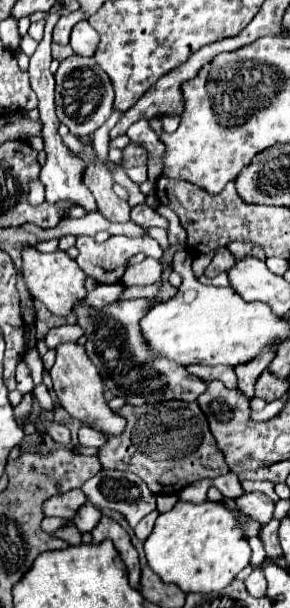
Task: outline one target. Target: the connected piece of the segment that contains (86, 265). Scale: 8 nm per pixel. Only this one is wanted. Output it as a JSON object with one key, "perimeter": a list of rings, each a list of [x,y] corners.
{"perimeter":[[[78,236],[76,248],[80,250],[76,258],[78,266],[100,284],[116,284],[122,278],[132,254],[144,252],[152,258],[160,258],[164,252],[150,236],[110,236],[102,244],[94,242],[94,238]]]}

